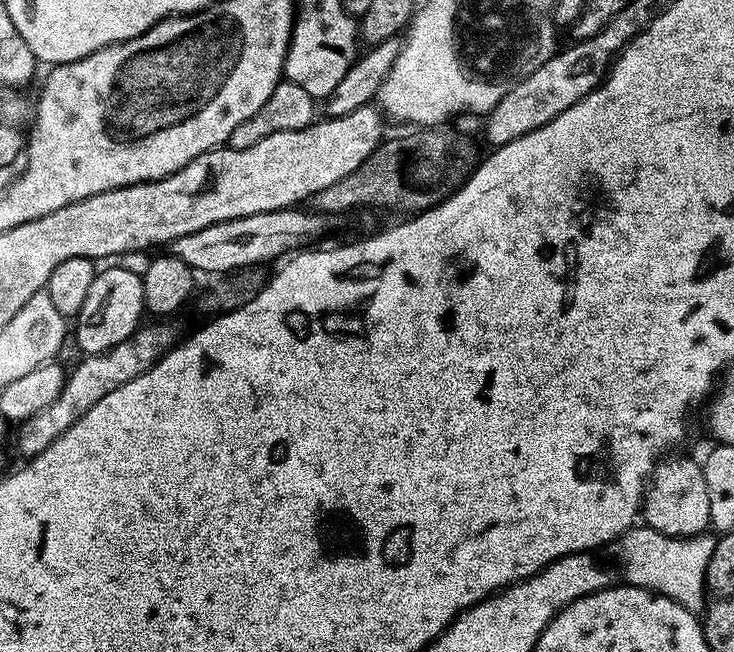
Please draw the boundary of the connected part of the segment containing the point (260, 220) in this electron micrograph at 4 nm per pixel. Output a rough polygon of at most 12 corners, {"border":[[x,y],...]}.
{"border":[[293,206],[182,234],[196,274],[252,270],[311,245],[329,217]]}

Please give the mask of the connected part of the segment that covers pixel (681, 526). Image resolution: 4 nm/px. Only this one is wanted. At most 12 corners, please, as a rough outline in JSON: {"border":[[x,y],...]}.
{"border":[[672,454],[650,473],[647,527],[698,536],[711,525],[701,461]]}

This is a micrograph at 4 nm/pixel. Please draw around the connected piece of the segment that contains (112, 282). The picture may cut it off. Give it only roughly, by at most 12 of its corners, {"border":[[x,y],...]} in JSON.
{"border":[[97,271],[74,318],[81,353],[141,327],[142,277]]}

